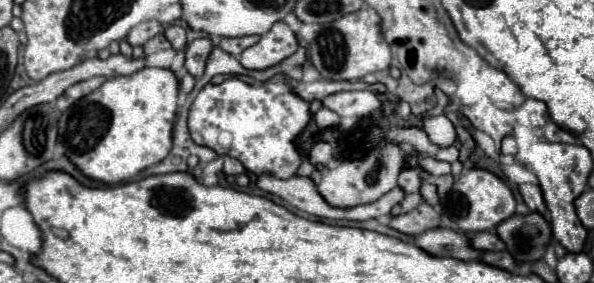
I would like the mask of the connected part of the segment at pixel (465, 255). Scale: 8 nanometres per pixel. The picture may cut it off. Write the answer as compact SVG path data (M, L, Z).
M452 229L426 231L414 237L414 245L418 245L420 249L424 249L434 257L454 257L460 261L474 261L482 255L482 251L476 251L470 247L468 237L464 233L458 233Z

